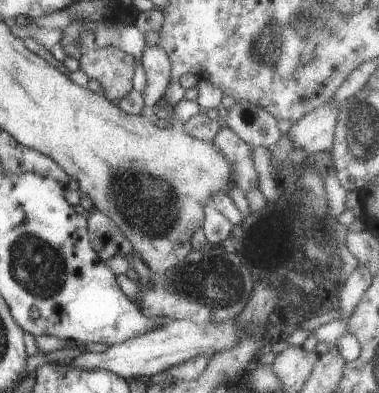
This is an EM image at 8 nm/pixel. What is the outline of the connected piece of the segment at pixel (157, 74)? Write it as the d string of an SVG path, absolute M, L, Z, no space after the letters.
M158 44L145 48L141 54L141 62L146 78L142 99L145 106L155 108L155 102L163 97L165 86L170 80L171 62Z

